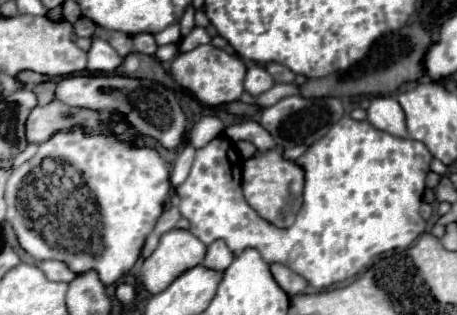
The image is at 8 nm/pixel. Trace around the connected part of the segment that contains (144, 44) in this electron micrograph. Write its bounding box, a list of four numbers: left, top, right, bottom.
[132,33,158,55]

